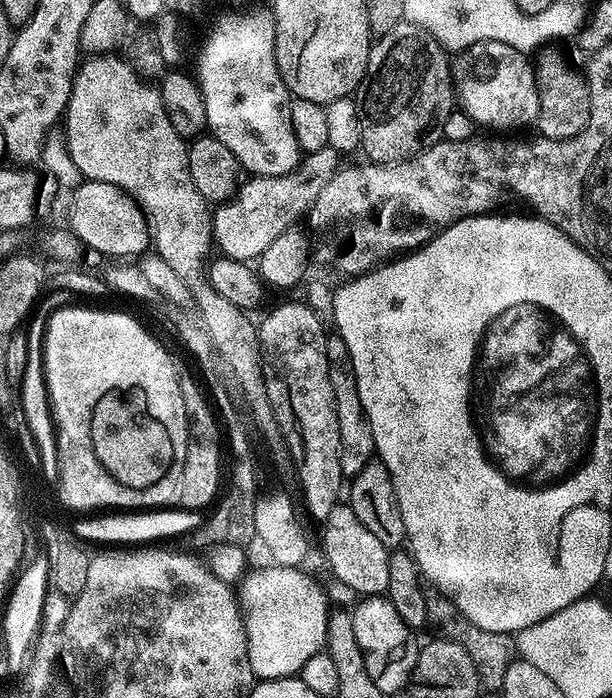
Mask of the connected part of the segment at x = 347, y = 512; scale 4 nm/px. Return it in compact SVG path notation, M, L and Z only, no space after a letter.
M337 502L334 510L322 521L324 528L324 556L328 559L328 568L352 592L360 592L361 597L379 596L387 593L390 582L390 550L358 522L358 514L354 514L352 505Z

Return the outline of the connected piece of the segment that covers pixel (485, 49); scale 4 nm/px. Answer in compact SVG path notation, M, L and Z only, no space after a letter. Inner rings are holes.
M486 40L467 53L464 73L458 76L458 100L477 125L497 128L497 133L508 134L511 128L535 125L540 119L540 90L536 70L525 53L514 50L506 42Z

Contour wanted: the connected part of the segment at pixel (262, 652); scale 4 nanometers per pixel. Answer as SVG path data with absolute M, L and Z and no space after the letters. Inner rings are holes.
M269 566L251 575L238 588L238 599L248 634L248 653L253 677L282 680L295 677L306 658L325 651L328 642L328 596L312 576L299 567Z

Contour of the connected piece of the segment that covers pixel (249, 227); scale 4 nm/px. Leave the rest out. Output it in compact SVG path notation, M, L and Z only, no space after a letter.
M323 148L317 152L309 152L303 157L300 167L292 172L281 176L257 176L249 175L237 187L235 195L231 199L217 203L212 212L212 239L217 249L231 260L242 260L245 262L255 261L259 256L277 240L283 232L293 227L295 220L303 221L307 217L314 202L330 180L334 178L337 171L342 167L342 154L333 148Z

